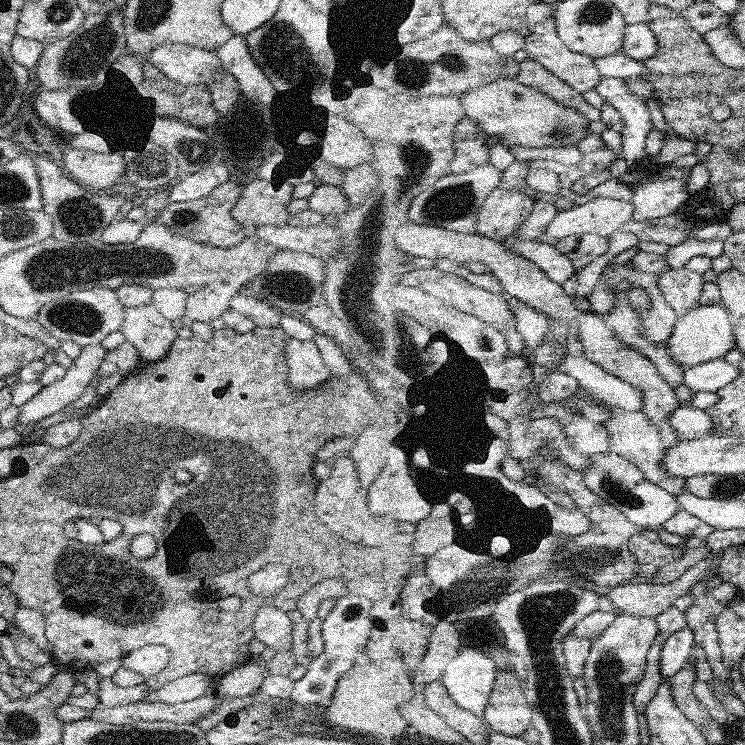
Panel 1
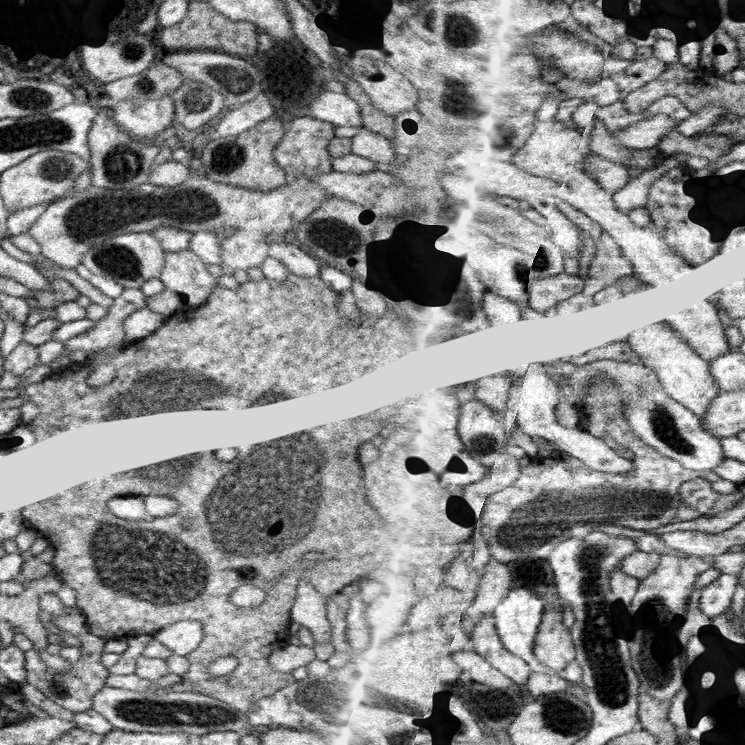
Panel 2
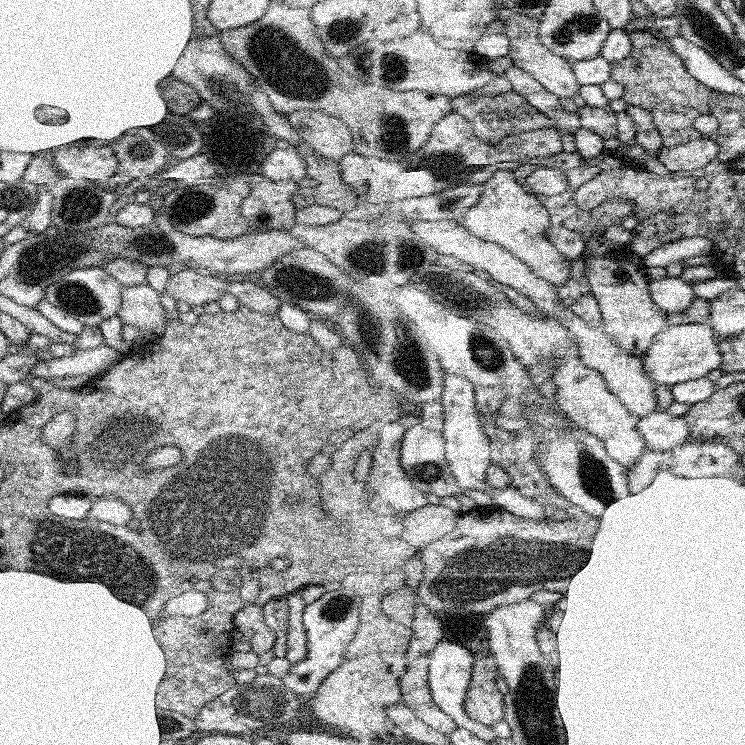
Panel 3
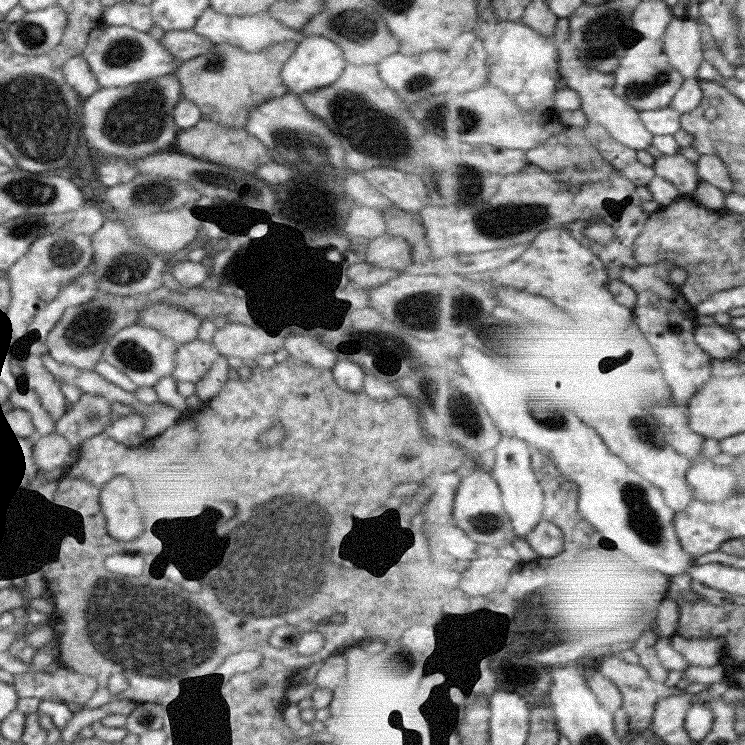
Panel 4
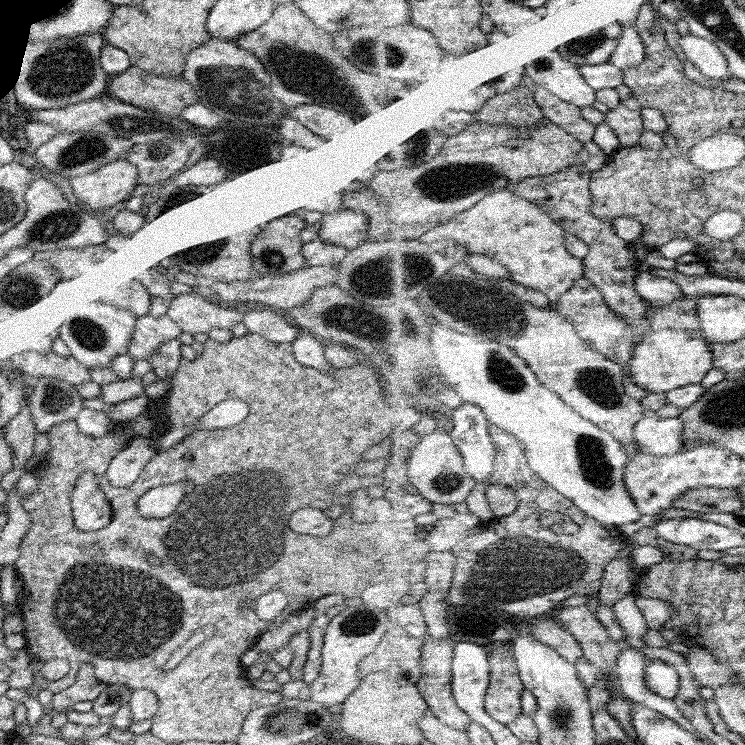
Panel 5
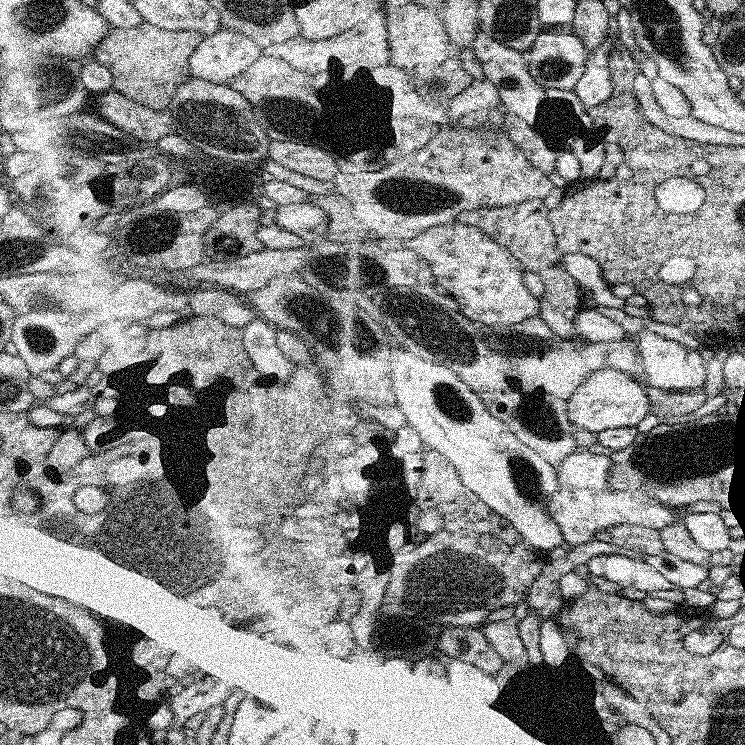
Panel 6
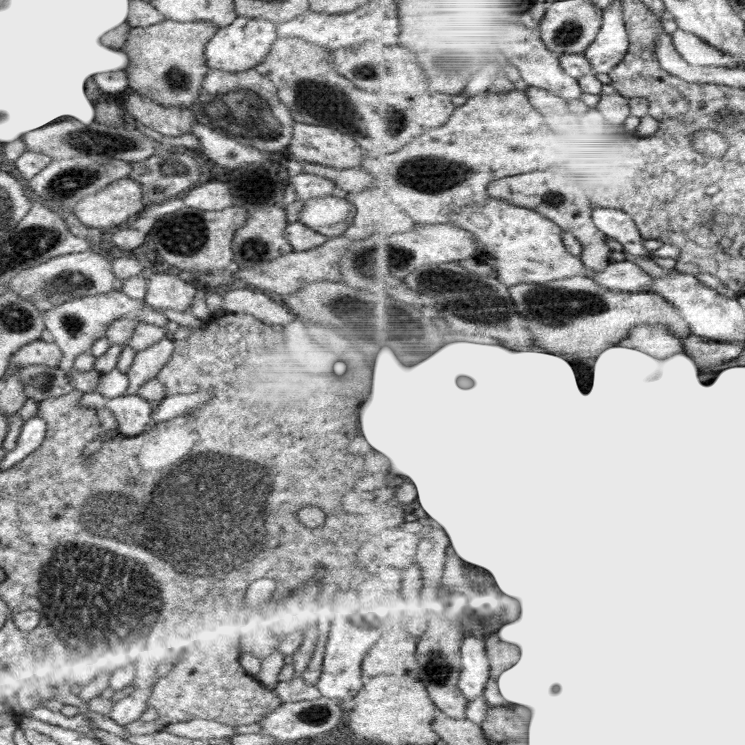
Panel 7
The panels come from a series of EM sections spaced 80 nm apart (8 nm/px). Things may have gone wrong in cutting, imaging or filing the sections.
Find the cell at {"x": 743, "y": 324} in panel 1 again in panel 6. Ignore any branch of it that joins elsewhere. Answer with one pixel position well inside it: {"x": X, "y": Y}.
{"x": 666, "y": 403}

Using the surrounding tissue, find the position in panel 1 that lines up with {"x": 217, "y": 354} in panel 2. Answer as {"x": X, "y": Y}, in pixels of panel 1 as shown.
{"x": 179, "y": 407}

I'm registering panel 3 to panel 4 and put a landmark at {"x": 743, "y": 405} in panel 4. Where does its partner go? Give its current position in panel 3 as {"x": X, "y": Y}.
{"x": 688, "y": 355}

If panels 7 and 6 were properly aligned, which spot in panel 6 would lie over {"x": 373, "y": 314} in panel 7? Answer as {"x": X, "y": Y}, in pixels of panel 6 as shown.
{"x": 340, "y": 326}

